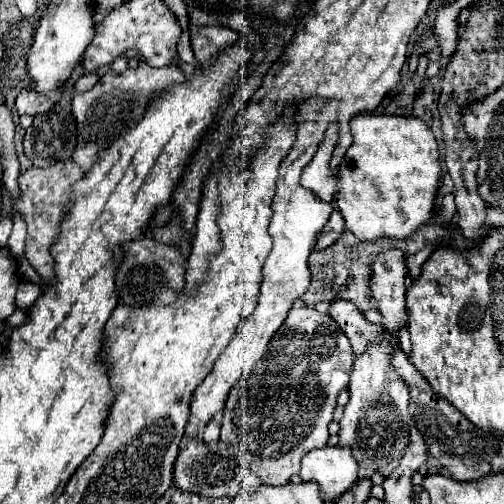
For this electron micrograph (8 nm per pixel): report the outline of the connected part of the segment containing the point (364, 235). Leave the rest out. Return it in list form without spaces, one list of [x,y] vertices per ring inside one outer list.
[[[357,114],[351,120],[353,126],[353,144],[347,148],[339,174],[331,174],[329,156],[331,150],[321,144],[313,160],[305,166],[301,174],[301,184],[311,188],[321,200],[329,202],[337,192],[337,208],[345,218],[347,230],[351,230],[359,240],[377,240],[377,238],[407,238],[417,228],[427,224],[433,216],[435,198],[441,178],[441,156],[435,134],[431,128],[417,116],[399,116],[399,114]]]

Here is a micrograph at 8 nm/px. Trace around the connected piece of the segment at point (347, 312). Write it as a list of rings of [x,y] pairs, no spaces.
[[[335,300],[329,308],[329,314],[349,338],[355,356],[361,356],[369,346],[369,342],[379,340],[385,332],[381,326],[371,324],[351,302],[345,300]]]

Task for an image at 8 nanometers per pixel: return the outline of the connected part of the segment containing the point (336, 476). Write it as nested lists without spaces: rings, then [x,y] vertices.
[[[325,446],[311,450],[301,460],[299,476],[303,482],[317,482],[325,502],[335,502],[357,482],[357,464],[351,448]]]

